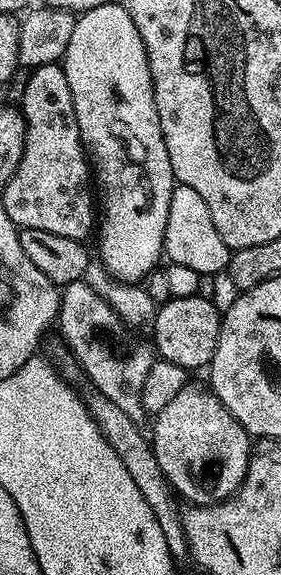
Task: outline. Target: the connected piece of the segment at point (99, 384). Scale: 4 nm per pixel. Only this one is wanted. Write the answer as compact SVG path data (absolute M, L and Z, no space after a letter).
M84 280L70 282L69 285L63 287L61 296L61 308L56 319L58 329L60 328L67 344L65 347L77 359L79 369L85 377L87 375L90 378L94 384L93 389L97 393L108 397L112 404L127 412L134 421L141 421L146 414L142 407L143 388L147 382L148 372L151 371L156 361L153 345L149 341L137 342L132 334L134 332L128 330L126 323L119 314Z

